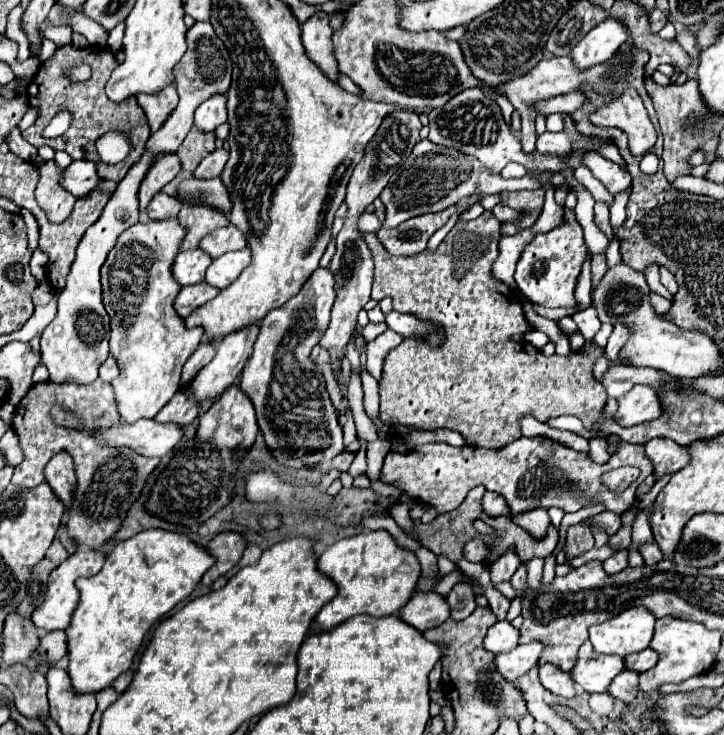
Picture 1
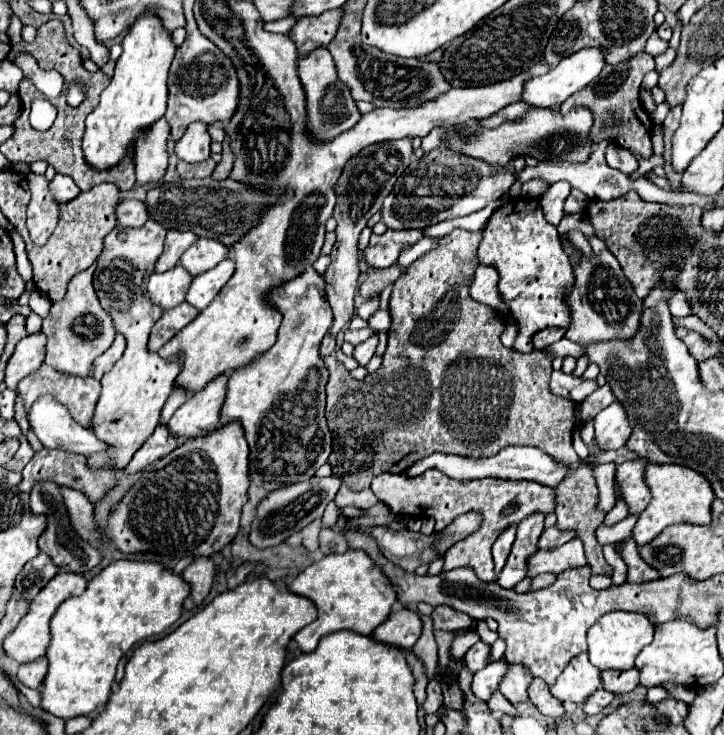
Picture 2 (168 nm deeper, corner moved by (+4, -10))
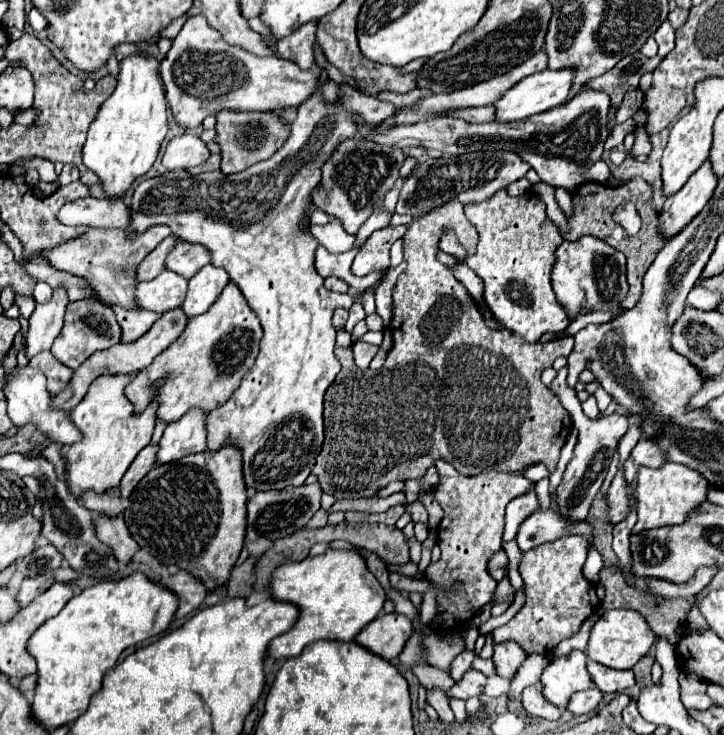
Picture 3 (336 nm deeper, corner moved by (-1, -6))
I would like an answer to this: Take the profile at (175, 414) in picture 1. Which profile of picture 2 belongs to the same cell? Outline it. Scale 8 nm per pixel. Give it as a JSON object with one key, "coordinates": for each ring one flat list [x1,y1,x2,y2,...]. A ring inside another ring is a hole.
{"coordinates":[[158,424,156,430,152,432,152,436,142,444,142,448,134,454,134,458,130,460,130,464,126,466,126,472,134,474,138,470,142,470,144,466,152,464,154,460,166,456,168,452,172,452,174,448,180,446,182,440,178,440,178,436,170,436,168,434,168,426,166,424]]}

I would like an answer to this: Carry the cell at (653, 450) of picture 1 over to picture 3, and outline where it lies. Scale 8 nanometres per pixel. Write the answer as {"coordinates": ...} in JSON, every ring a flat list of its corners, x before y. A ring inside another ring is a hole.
{"coordinates":[[619,470,607,490,607,522,611,526,615,526,617,522,621,522,627,516,629,506,633,504,629,498,631,492,633,492,633,488,625,482,623,472]]}

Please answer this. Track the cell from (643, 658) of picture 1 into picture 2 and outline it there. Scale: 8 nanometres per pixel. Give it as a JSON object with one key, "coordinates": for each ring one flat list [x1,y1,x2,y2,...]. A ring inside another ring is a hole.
{"coordinates":[[636,668,626,670,626,672,614,672,614,670,604,670,602,672,604,688,608,692,614,692,614,694,632,692,638,686,638,680,640,680,640,672]]}

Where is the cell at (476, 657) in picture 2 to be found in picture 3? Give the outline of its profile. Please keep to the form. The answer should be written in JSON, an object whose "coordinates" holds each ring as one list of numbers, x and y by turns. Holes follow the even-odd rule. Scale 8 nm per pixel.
{"coordinates":[[463,650,459,656,455,656,453,658,453,662,451,662,451,670,449,670,449,676,457,682,457,680,461,680,461,676,471,668,471,662,473,662,473,652,469,652,469,650]]}

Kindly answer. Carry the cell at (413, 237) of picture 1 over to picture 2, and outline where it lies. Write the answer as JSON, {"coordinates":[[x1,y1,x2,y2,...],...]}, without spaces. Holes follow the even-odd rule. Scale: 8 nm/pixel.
{"coordinates":[[386,230,382,236,372,234,364,258,374,268,388,268,398,262,398,256,424,238,424,230]]}

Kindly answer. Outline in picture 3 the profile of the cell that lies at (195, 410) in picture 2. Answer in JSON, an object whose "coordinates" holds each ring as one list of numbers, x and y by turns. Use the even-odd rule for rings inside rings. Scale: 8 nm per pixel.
{"coordinates":[[193,408,181,420,169,424,159,440,157,464,167,464,181,460,187,454,203,452,207,446,207,430,205,430,207,414]]}

